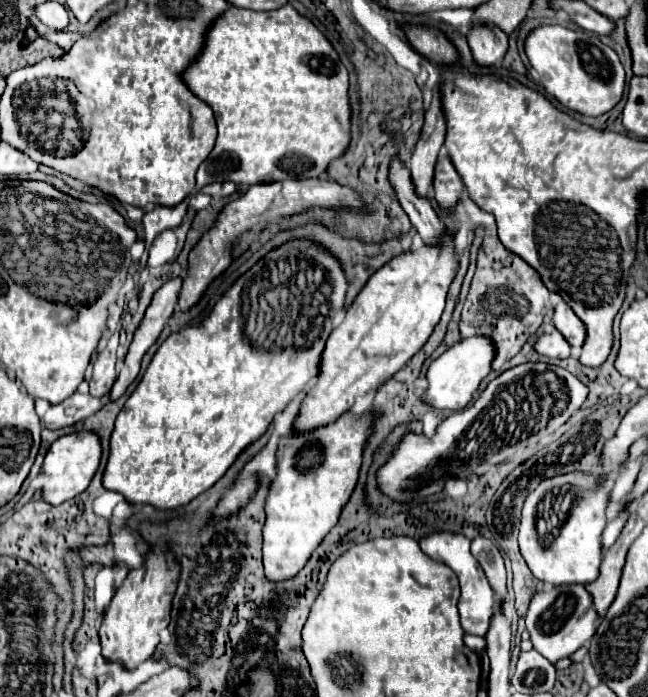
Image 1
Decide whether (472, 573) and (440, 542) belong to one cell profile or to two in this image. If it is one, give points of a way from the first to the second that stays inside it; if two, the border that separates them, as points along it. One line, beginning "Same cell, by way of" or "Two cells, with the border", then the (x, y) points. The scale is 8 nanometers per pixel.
Same cell, by way of (456, 557)

